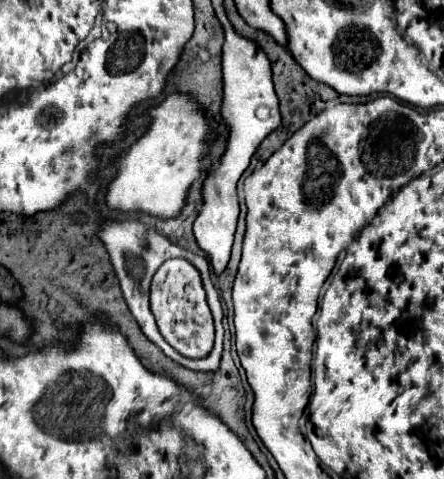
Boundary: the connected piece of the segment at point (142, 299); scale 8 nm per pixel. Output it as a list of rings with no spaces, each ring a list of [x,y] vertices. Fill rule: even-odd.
[[[109,220],[109,222],[103,222],[99,224],[99,230],[97,230],[97,238],[103,242],[105,250],[109,252],[109,258],[111,258],[111,264],[115,268],[115,274],[119,278],[119,284],[121,284],[121,290],[123,290],[123,296],[125,296],[125,302],[129,306],[129,310],[133,312],[135,320],[141,324],[141,330],[143,334],[153,342],[157,344],[165,356],[169,356],[171,360],[179,362],[181,366],[185,368],[193,368],[193,370],[201,370],[201,372],[213,372],[219,368],[219,360],[221,360],[221,350],[223,350],[223,326],[221,326],[221,318],[223,318],[223,310],[221,310],[221,302],[219,302],[219,294],[209,278],[209,264],[203,256],[197,256],[177,244],[173,244],[169,238],[165,238],[163,234],[159,234],[157,230],[145,226],[141,220]],[[169,258],[185,258],[189,260],[201,274],[203,278],[203,284],[205,284],[205,292],[207,292],[207,304],[211,308],[211,314],[215,316],[215,342],[213,342],[213,348],[209,352],[209,356],[205,358],[185,358],[181,356],[175,348],[171,348],[165,338],[159,334],[157,330],[157,324],[155,324],[155,318],[149,310],[149,284],[151,284],[151,278],[153,274],[157,272],[157,268],[169,260]]]

